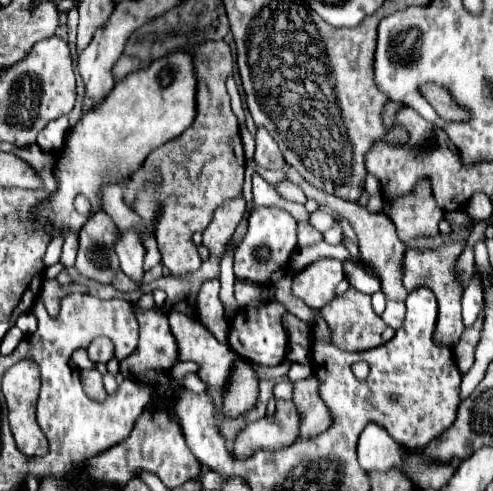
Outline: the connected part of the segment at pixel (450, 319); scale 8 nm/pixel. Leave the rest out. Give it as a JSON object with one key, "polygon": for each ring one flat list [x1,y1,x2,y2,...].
{"polygon":[[446,244,440,246,436,250,408,250,406,256,406,272,404,272,404,282,406,282,406,290,412,292,420,286,430,288,438,300,438,320,436,320,436,330,434,330,434,342,444,344,448,348,456,348,462,332,464,332,464,324,462,324,462,306,460,306,460,298,462,298,462,288,458,288,458,280,454,278,454,262,458,258,458,254,462,252,464,244]]}

